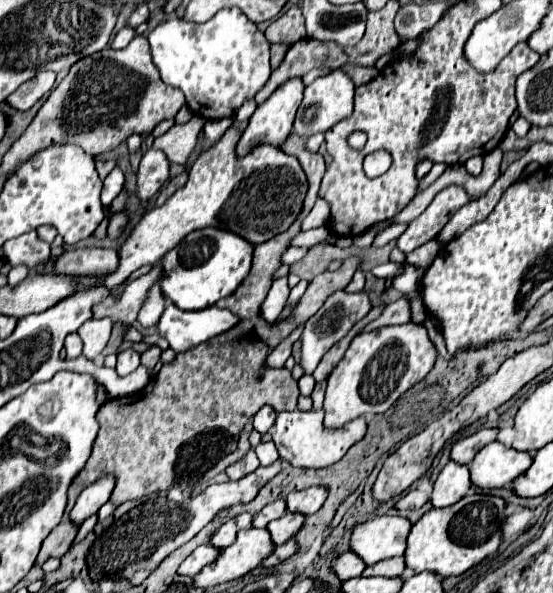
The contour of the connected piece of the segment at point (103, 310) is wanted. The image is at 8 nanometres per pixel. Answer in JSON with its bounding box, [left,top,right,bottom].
[93,264,159,324]

